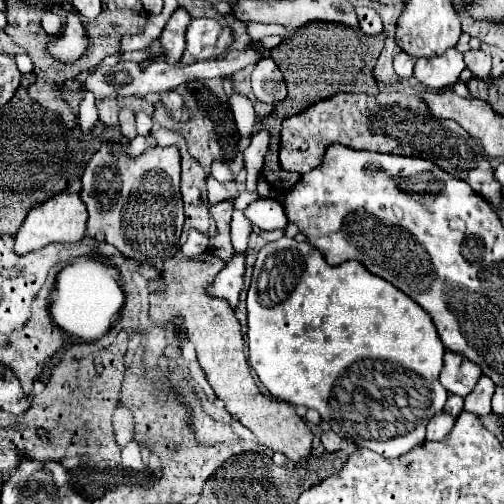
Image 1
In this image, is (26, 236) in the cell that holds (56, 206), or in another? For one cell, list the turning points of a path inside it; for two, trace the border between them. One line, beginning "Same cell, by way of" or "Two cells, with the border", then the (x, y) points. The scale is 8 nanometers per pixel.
Same cell, by way of (41, 218)

